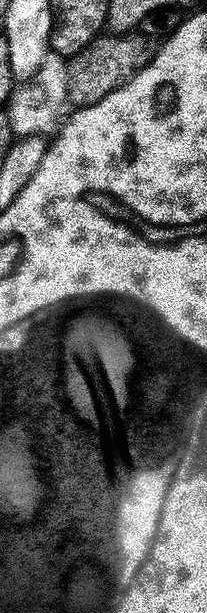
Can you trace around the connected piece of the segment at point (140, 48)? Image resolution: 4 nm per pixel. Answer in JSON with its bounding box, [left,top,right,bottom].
[68,31,153,107]

